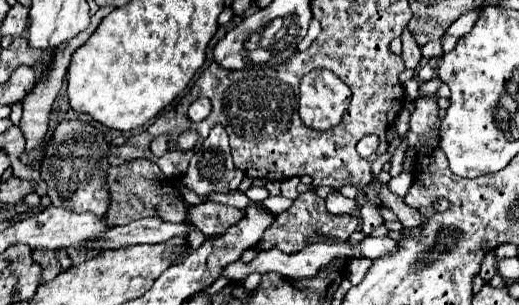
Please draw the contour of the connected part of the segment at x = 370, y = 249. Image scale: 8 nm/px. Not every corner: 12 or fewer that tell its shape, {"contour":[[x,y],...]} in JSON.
{"contour":[[364,237],[346,241],[352,253],[378,259],[394,253],[398,243],[390,237]]}

